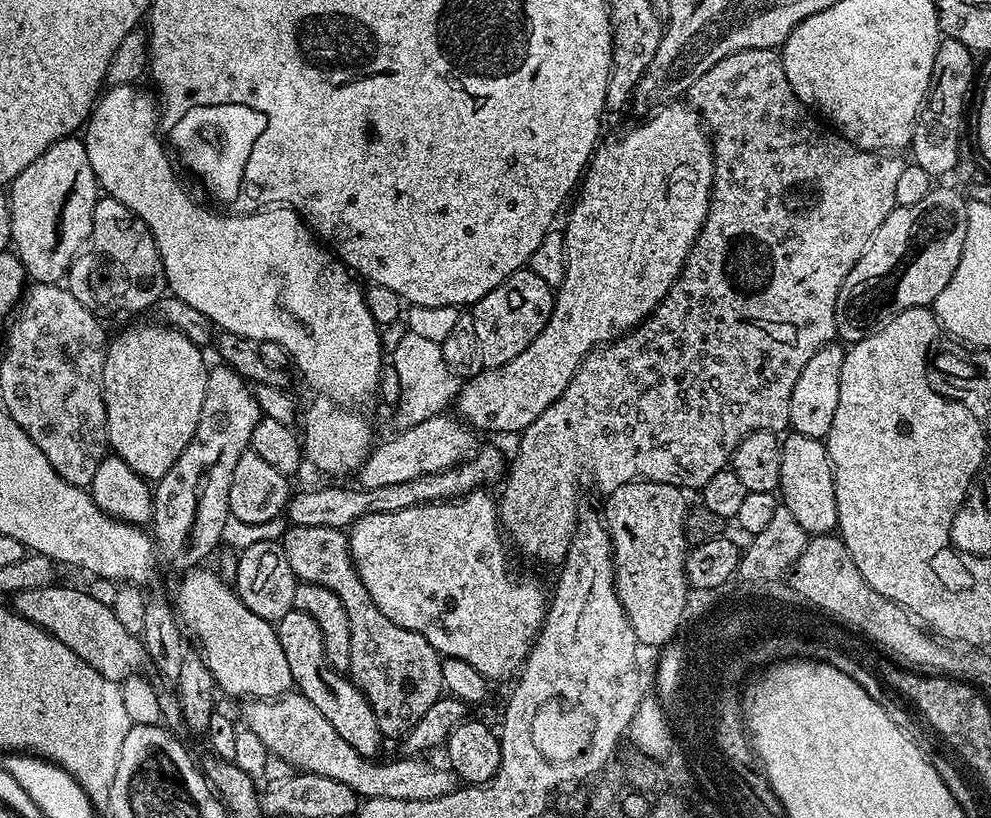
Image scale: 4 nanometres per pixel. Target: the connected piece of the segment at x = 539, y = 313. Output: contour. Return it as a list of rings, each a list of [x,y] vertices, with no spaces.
[[[525,266],[494,286],[494,290],[490,290],[490,294],[486,294],[477,304],[471,305],[478,351],[482,353],[485,368],[497,368],[510,362],[510,358],[518,358],[518,354],[522,354],[522,350],[538,338],[552,313],[553,299],[554,288]]]

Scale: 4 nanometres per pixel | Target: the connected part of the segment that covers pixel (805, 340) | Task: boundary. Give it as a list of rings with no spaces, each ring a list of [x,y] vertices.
[[[747,48],[722,58],[722,62],[714,62],[714,66],[710,66],[710,70],[706,70],[706,74],[694,82],[686,96],[691,107],[700,113],[712,142],[712,186],[704,225],[686,258],[684,269],[660,305],[637,328],[603,346],[593,348],[587,358],[580,361],[564,393],[519,433],[520,445],[516,448],[516,457],[513,460],[511,457],[503,481],[504,493],[498,496],[500,526],[507,543],[513,549],[516,547],[526,559],[537,560],[540,564],[559,566],[564,563],[576,533],[576,503],[580,500],[580,487],[583,484],[596,484],[601,494],[618,490],[618,486],[631,480],[653,480],[681,490],[700,490],[706,482],[710,482],[710,478],[714,478],[714,474],[729,467],[736,447],[751,432],[784,432],[790,424],[790,398],[794,394],[794,382],[798,382],[798,374],[802,374],[806,362],[818,354],[822,345],[831,344],[837,339],[836,299],[842,290],[842,282],[846,282],[846,274],[854,270],[858,258],[866,254],[878,226],[882,226],[882,222],[886,222],[888,215],[896,208],[894,194],[905,161],[899,160],[901,157],[896,154],[862,150],[839,132],[821,123],[800,101],[798,94],[794,94],[786,78],[784,57],[777,49]]]

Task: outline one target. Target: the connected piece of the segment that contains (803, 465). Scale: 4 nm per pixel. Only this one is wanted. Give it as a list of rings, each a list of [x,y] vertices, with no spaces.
[[[789,431],[780,445],[780,461],[782,470],[778,492],[782,497],[783,507],[788,508],[790,514],[794,514],[794,518],[802,526],[802,530],[812,536],[835,533],[838,528],[838,506],[827,443],[810,438],[806,434]]]

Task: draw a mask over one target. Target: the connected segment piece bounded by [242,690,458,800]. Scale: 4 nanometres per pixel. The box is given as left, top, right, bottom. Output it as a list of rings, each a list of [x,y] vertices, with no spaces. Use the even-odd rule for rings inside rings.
[[[289,690],[280,697],[245,701],[242,708],[244,726],[254,732],[271,755],[278,756],[297,771],[322,774],[350,786],[363,799],[374,797],[399,800],[436,800],[456,790],[455,772],[434,766],[419,757],[403,757],[386,764],[362,757],[327,721],[304,695]]]

